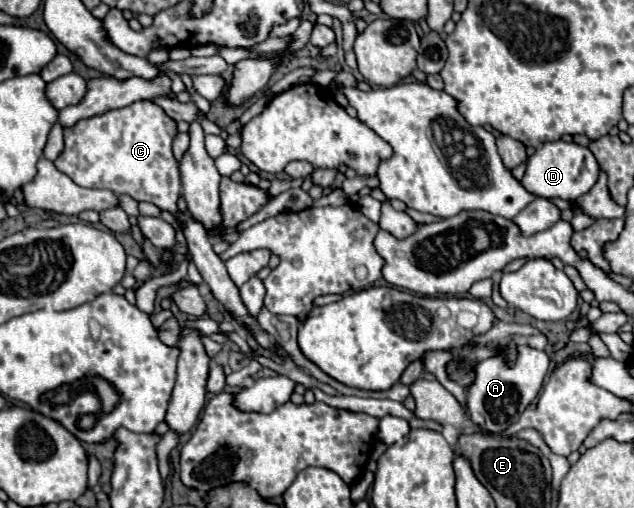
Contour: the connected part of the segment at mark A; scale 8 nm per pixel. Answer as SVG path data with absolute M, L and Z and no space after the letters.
M516 341L516 361L514 363L508 363L506 355L508 355L510 347L506 343L500 343L496 347L496 353L484 361L476 361L472 363L470 371L474 373L474 379L472 379L472 385L466 387L466 409L468 409L468 415L470 419L482 429L482 431L492 431L492 433L498 433L498 431L504 431L508 425L516 423L520 413L538 397L538 391L542 387L542 381L548 373L548 367L550 367L550 357L546 355L546 351L538 351L538 349L532 349L530 345L526 343L520 343Z

